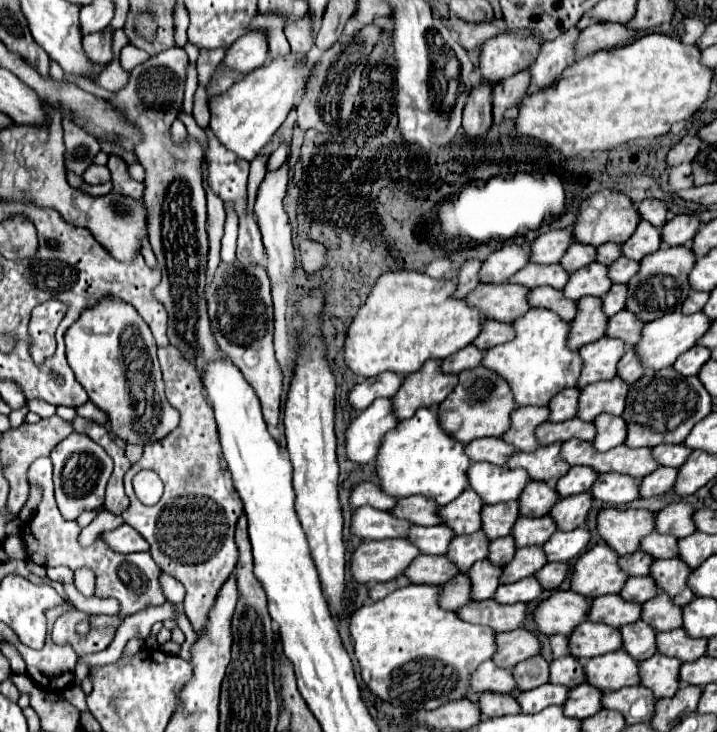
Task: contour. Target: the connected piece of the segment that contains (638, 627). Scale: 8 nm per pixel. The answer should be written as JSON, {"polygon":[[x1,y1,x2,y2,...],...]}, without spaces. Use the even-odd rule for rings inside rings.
{"polygon":[[644,621,624,625,620,629,620,635,622,649,626,649,626,653,632,655,636,661,650,659,656,653,656,631,650,625,644,625]]}

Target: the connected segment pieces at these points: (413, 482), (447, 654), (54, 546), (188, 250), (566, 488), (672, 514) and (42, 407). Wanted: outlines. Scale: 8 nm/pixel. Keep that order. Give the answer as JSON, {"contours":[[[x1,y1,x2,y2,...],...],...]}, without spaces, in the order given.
{"contours":[[[418,409,412,419,400,421,384,435,376,455,378,487,386,495,394,499,424,495,434,499,440,507,454,501,468,487,468,467,470,459,464,453,464,445,442,431,438,415,432,409]],[[406,585,376,603,362,605,350,617,350,637,364,683,376,697,398,707,408,707,410,703,410,707,422,705,424,709,436,709,448,701,464,699,472,669,482,661,492,659,492,653,496,651,494,635,496,633,488,627,466,623,452,611,440,609,436,585]],[[40,457,35,460,27,472,30,484,38,484,42,487,42,499,38,503,34,517,26,523,22,540,28,559,32,559,36,565,66,565,72,571,78,567,90,567,96,573,96,597,114,597,120,601,120,617,134,615,150,605,162,605,166,599,162,595,158,577,160,569,152,561,150,553,130,553,122,555,108,545,104,545,100,539,96,539,90,547,80,547,78,545,78,535,80,535,80,525,76,521,64,521,60,515,56,501,54,501,54,487,52,487,52,462,50,457]],[[168,49,162,51,154,57,150,57,146,63,138,65,136,69,130,71,130,81,124,91,116,93,116,99,112,103,120,107,120,111,136,123,136,127,142,131,144,141,136,145,134,153,140,161,140,165,146,171,144,179,144,209,146,209,146,219,148,219,148,237,150,245,154,249,154,255,158,259,158,265,162,269,162,281,154,287,154,295,158,301,164,301,168,309,168,339,170,345,174,345,184,357,194,359,196,371,202,377,204,367,210,361,220,359,218,347,212,339,210,331,210,321,206,313,206,299,204,299,204,273,206,273,206,257,208,257,208,235,206,235,206,191,202,187,202,173,200,173,200,163,202,163,202,149,182,149,176,145,170,137,170,125,176,119,176,113,182,105,184,97,184,79,186,79,186,67,188,55,184,49]],[[570,467,568,473,558,479,556,493,560,495,560,499,584,493,584,491,588,491,592,487,592,483,596,481,596,477,598,477,598,473,592,473,592,469]],[[670,503,656,513,654,531,674,535,676,539,688,537,692,531,696,531,696,527,692,527,692,513,694,505,690,503]],[[30,399,26,405,28,405,28,411,32,411,32,413,36,413,40,417,52,417,56,413,56,407,42,401,42,399]]]}

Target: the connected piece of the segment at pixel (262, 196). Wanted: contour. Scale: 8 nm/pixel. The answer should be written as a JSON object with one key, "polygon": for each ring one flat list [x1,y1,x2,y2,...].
{"polygon":[[288,157,286,161,276,169,276,171,266,171,264,181,258,187,258,197,254,203,254,213,258,217,258,227,262,231,262,241,270,259,268,265,268,275,272,283,280,283,286,281,286,285,292,285,292,273,298,267,296,265,296,257,294,257,294,245,292,245,292,229,288,225,288,217,282,209,282,199,286,193,286,185,288,185]]}

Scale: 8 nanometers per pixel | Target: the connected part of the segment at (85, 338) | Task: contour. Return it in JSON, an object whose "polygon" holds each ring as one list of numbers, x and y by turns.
{"polygon":[[104,297,100,305,86,309,80,319,66,331,66,357,78,383,86,389,90,401,108,415,110,429,116,437,124,439,128,445,134,443,154,443,166,437,178,425,178,413,172,409,164,395,164,381,156,357,156,341,144,319,132,309,112,297]]}

